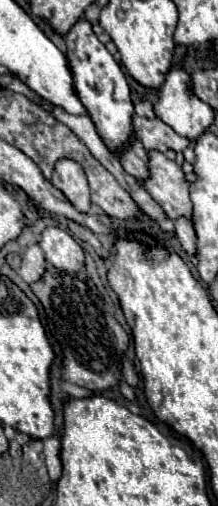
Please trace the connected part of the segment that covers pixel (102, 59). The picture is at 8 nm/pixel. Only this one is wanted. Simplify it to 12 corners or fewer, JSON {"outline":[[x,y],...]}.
{"outline":[[87,20],[65,36],[77,96],[111,154],[135,108],[121,66]]}

